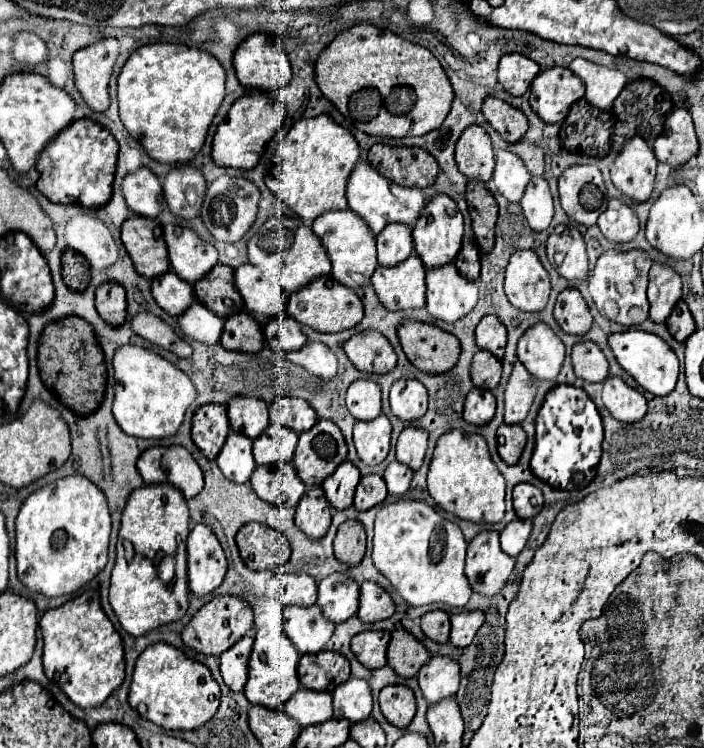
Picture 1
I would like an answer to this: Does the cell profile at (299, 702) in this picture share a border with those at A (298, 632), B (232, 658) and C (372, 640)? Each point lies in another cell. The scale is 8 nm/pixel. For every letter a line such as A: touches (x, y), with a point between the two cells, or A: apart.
A: apart
B: apart
C: apart

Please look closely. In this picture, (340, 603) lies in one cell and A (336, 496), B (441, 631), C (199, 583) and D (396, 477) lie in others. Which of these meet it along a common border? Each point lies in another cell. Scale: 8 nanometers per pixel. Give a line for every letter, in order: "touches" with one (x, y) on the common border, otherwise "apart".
A: apart
B: apart
C: apart
D: apart

